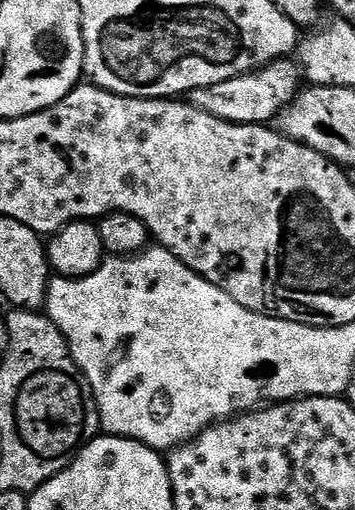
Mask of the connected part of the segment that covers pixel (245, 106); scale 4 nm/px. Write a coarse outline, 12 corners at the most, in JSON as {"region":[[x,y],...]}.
{"region":[[279,60],[188,101],[220,120],[270,124],[298,97],[304,74]]}

